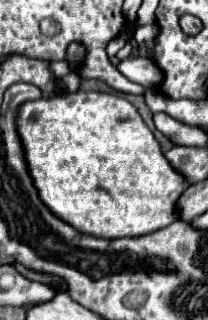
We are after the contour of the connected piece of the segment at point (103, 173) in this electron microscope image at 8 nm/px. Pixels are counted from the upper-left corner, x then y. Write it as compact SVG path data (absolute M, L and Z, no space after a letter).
M73 92L55 98L39 98L19 108L17 130L25 148L29 174L39 190L39 198L57 216L83 234L97 238L143 236L179 220L177 200L187 190L187 180L173 170L153 132L147 128L137 108L123 96L107 92Z

